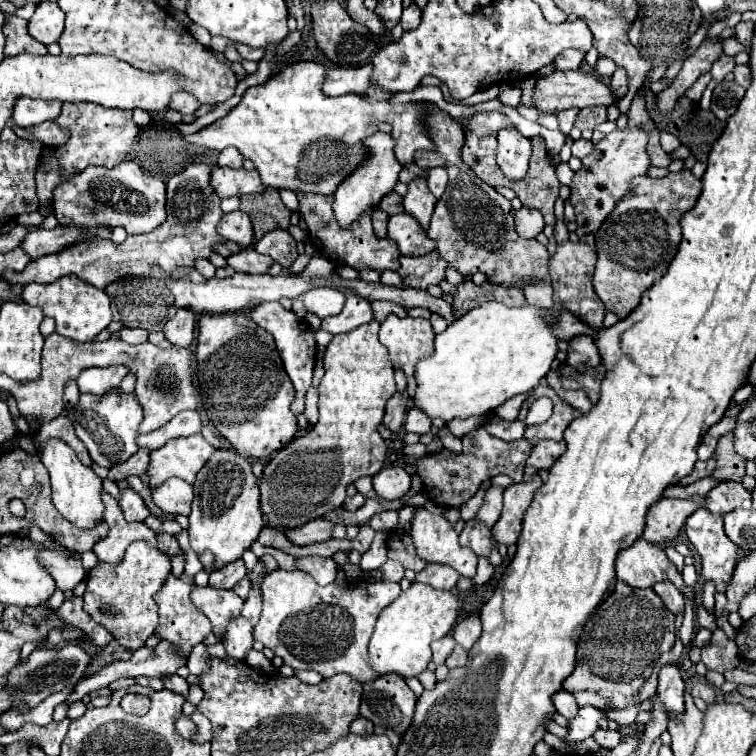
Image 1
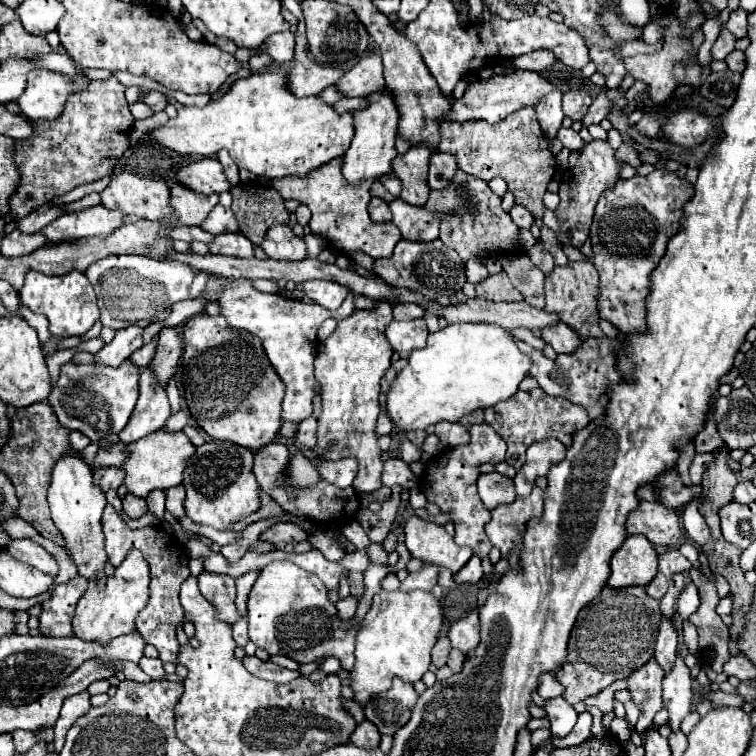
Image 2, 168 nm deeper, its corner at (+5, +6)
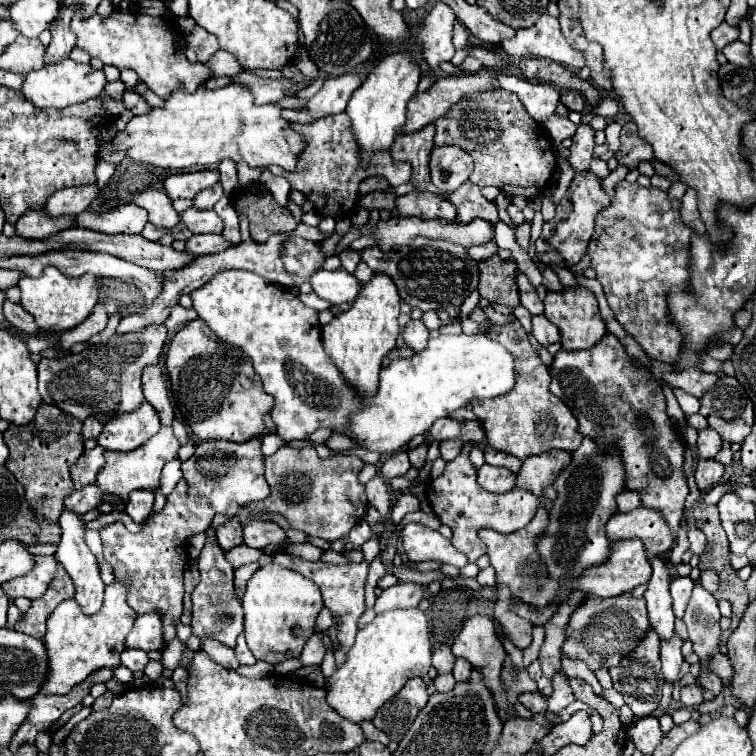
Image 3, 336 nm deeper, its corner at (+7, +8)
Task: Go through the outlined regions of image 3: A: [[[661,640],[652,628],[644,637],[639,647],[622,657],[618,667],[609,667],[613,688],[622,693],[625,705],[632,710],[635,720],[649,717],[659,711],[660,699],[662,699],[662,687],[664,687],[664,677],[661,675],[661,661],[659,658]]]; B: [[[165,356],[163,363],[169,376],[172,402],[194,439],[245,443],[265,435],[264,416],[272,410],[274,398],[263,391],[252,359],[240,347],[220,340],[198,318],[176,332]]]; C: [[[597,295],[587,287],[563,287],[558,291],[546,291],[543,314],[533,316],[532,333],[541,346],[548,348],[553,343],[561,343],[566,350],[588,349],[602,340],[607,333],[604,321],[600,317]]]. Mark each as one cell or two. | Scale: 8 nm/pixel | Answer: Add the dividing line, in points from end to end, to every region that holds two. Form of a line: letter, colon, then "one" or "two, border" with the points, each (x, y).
A: one
B: one
C: two, border (542, 314), (559, 330), (561, 342)

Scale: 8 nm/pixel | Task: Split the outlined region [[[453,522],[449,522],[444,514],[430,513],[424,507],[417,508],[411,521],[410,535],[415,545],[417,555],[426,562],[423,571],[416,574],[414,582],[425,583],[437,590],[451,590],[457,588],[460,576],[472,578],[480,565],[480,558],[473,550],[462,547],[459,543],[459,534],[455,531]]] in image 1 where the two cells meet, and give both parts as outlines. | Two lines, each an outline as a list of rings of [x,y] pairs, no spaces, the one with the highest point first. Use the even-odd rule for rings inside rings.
[[[424,507],[417,508],[411,521],[410,535],[415,545],[417,555],[426,564],[441,563],[453,567],[462,577],[472,578],[476,575],[476,569],[480,565],[480,558],[473,550],[462,547],[459,543],[459,534],[455,531],[453,522],[449,522],[444,514],[430,513]]]
[[[441,563],[426,564],[423,571],[416,573],[414,582],[425,583],[437,590],[451,590],[457,588],[460,574],[453,567]]]

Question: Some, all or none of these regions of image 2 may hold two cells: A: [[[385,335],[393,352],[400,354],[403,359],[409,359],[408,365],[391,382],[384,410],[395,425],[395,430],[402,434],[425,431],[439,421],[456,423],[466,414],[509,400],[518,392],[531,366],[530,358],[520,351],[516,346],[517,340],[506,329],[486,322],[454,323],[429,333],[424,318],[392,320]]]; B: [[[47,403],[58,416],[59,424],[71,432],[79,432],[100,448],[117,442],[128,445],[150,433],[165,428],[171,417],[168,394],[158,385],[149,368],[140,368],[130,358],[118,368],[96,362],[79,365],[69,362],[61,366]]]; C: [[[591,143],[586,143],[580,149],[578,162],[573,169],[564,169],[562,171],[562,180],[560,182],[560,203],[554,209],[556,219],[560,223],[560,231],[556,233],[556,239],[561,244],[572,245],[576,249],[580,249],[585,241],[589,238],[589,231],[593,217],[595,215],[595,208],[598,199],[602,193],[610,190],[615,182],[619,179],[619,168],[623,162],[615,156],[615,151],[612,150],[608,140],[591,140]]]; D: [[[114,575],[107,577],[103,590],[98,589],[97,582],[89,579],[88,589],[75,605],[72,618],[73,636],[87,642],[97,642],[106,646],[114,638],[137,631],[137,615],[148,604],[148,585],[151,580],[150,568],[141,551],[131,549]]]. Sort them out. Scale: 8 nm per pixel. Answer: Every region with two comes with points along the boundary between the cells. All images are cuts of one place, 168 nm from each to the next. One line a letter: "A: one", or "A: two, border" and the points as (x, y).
A: two, border (429, 333), (426, 337), (425, 345), (415, 349), (409, 355), (409, 358)
B: two, border (141, 368), (138, 379), (138, 396), (127, 422), (116, 436), (119, 441)
C: one
D: one

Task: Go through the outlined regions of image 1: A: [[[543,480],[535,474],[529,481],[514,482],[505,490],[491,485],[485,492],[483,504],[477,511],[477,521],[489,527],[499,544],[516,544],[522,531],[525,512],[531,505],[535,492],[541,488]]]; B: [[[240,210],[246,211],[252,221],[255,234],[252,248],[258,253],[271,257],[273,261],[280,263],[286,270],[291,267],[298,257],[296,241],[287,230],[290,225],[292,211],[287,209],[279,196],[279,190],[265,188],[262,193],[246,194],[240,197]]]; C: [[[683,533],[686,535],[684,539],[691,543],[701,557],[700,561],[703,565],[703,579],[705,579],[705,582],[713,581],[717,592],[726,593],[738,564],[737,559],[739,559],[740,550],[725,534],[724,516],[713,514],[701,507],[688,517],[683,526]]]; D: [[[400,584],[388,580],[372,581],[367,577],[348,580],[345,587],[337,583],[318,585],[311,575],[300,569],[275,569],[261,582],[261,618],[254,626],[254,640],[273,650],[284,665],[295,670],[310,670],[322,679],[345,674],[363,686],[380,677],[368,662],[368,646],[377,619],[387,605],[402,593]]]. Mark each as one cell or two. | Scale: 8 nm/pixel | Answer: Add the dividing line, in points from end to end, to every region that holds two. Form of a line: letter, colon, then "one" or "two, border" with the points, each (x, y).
A: two, border (504, 490), (502, 493), (501, 511), (491, 529)
B: two, border (286, 230), (282, 228), (268, 230), (254, 242)
C: one
D: one

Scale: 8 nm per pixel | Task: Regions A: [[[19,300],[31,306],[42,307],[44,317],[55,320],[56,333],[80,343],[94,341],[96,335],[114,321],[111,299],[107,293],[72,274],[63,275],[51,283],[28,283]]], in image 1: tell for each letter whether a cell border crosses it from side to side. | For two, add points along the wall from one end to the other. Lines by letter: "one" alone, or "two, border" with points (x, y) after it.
A: one

